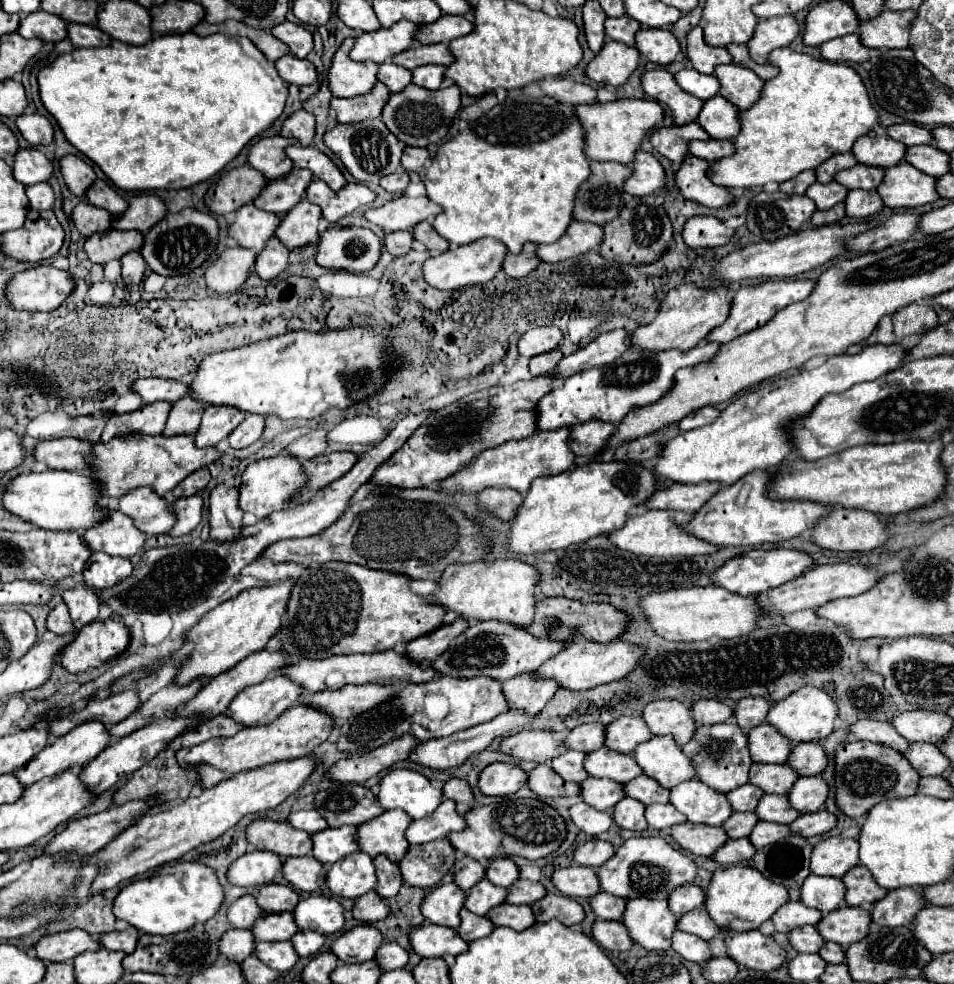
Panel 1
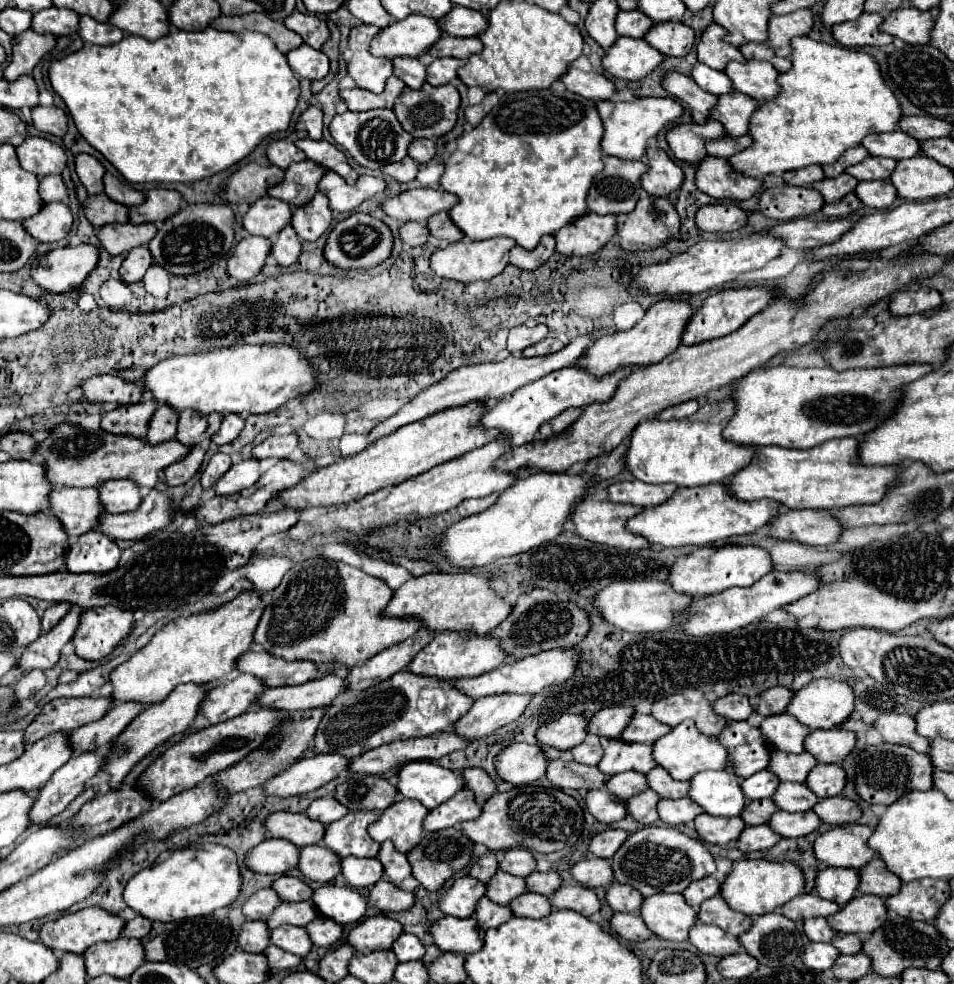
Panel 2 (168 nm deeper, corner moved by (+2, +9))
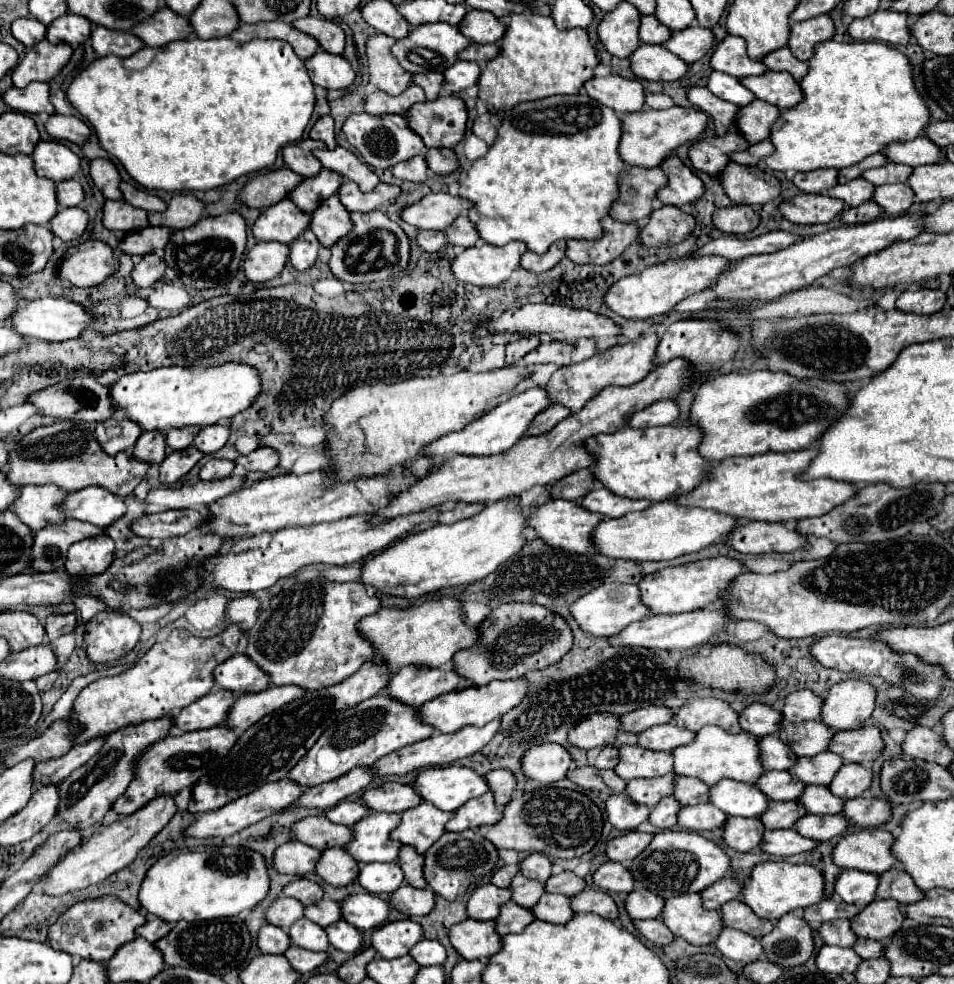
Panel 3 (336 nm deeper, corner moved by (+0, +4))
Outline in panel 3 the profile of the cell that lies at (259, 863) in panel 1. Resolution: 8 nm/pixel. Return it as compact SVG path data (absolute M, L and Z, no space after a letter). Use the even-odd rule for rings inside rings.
M287 841L279 845L273 853L273 867L285 875L307 875L315 871L321 851L307 847L299 841Z

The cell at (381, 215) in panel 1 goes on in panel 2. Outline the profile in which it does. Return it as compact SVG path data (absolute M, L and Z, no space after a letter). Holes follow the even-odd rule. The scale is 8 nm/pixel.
M431 188L407 190L395 198L383 202L383 210L399 222L427 222L433 214L451 210L457 204L457 196Z

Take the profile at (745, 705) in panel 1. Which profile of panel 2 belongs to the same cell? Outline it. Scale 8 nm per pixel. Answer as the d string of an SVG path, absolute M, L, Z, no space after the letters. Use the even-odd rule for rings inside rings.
M775 686L771 690L765 690L759 696L759 706L757 706L757 714L761 716L773 716L773 714L783 714L789 706L793 698L793 690L789 690L787 686Z

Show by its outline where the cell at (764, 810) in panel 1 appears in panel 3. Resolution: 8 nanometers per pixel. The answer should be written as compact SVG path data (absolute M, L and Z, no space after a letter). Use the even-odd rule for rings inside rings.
M805 785L805 791L801 793L799 801L805 811L813 815L833 815L841 813L843 809L843 799L835 797L829 787L823 785Z

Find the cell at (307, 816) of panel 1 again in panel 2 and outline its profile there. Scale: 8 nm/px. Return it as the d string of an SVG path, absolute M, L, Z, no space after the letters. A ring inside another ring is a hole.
M325 796L325 798L319 798L319 800L311 802L311 806L307 808L305 814L313 820L329 824L329 822L335 822L335 820L343 818L347 812L349 810L345 806L341 806L333 796Z

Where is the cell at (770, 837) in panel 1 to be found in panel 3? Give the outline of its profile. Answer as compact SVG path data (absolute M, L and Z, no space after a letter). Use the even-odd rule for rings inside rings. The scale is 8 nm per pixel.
M803 815L795 823L795 831L813 841L827 841L835 835L841 835L847 829L849 821L843 815Z

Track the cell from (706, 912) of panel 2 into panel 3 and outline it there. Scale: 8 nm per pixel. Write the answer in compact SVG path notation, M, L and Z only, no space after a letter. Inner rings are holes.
M739 899L733 903L725 903L725 907L719 909L721 917L723 917L723 925L725 927L733 927L733 929L741 929L747 935L753 937L763 937L773 929L773 923L767 919L757 917L745 903L741 903Z

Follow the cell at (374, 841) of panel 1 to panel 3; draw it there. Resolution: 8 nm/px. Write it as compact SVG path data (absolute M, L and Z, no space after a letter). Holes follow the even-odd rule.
M421 801L417 807L401 813L401 823L393 829L389 839L411 845L423 855L443 835L443 827L451 817L453 813L439 811L431 803Z

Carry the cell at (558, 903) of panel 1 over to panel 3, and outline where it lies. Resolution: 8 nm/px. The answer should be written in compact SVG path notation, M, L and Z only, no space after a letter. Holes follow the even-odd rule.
M581 891L571 897L571 907L575 913L595 913L603 919L617 919L615 901L603 891Z

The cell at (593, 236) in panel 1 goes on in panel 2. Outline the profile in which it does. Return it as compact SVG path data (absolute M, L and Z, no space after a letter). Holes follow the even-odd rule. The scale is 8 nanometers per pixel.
M585 214L583 218L571 222L571 226L563 226L555 234L557 252L565 256L587 256L603 248L617 234L617 216L607 214Z

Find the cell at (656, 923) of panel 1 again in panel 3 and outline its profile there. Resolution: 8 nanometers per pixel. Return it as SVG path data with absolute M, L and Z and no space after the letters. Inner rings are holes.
M679 895L665 901L659 919L673 931L675 937L691 945L709 945L723 929L719 911L701 907L699 895Z

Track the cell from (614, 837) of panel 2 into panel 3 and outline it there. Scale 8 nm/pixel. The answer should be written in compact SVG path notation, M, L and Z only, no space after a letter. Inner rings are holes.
M629 831L625 835L619 835L615 839L611 839L607 843L607 857L611 861L619 861L619 863L629 863L631 859L635 859L635 855L639 855L651 841L653 833L639 833L639 831Z

